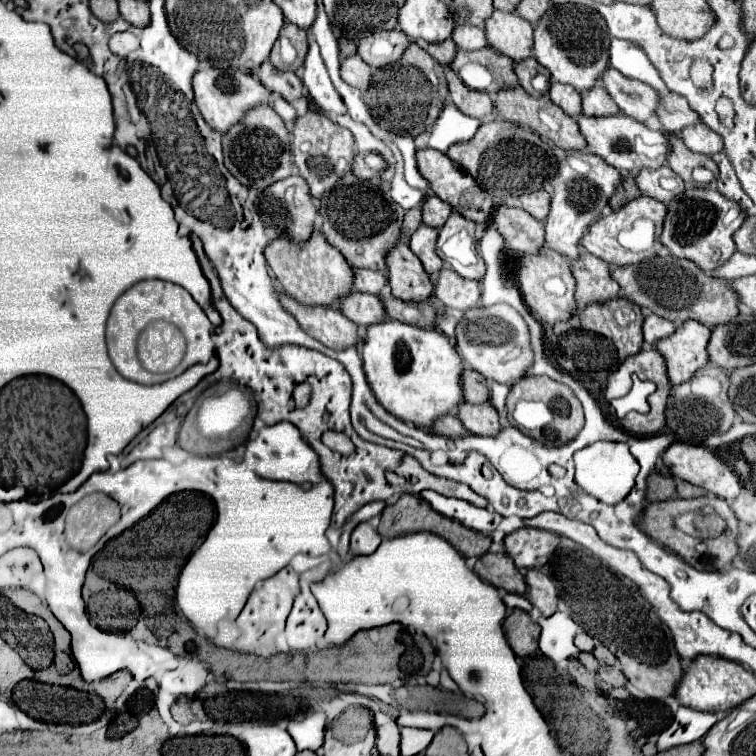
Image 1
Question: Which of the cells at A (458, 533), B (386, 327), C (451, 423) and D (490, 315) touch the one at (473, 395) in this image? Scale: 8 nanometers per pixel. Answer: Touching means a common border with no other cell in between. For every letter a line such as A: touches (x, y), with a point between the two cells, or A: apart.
A: apart
B: touches (461, 383)
C: apart
D: touches (477, 372)

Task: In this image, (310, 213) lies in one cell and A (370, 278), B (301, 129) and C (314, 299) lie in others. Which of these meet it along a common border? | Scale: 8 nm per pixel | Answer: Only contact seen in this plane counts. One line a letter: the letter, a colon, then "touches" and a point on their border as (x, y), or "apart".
A: apart
B: touches (307, 184)
C: touches (296, 240)

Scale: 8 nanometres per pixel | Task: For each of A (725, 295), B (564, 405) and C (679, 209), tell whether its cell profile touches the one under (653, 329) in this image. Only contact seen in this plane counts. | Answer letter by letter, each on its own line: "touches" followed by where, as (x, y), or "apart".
A: touches (661, 317)
B: apart
C: apart

